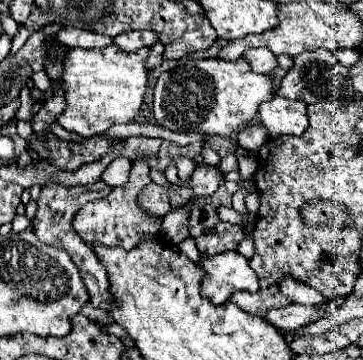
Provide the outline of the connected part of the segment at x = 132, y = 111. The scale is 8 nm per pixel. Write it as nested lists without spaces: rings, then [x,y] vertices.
[[[116,45],[104,49],[70,49],[66,53],[62,73],[66,107],[56,121],[66,131],[76,133],[84,139],[100,135],[116,123],[134,121],[142,107],[148,81],[148,71],[144,67],[146,57],[148,47],[142,47],[132,53],[126,53]]]

